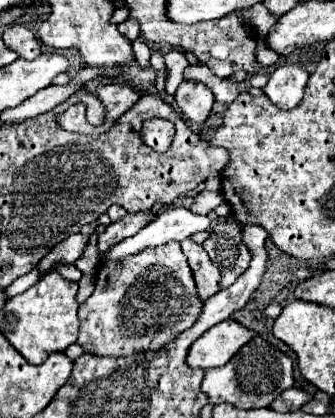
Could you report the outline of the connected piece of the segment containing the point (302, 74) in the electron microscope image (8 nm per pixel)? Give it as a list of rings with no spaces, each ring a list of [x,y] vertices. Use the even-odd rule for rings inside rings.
[[[282,65],[270,75],[268,85],[262,91],[276,107],[294,109],[304,95],[306,81],[308,71],[302,65]]]

